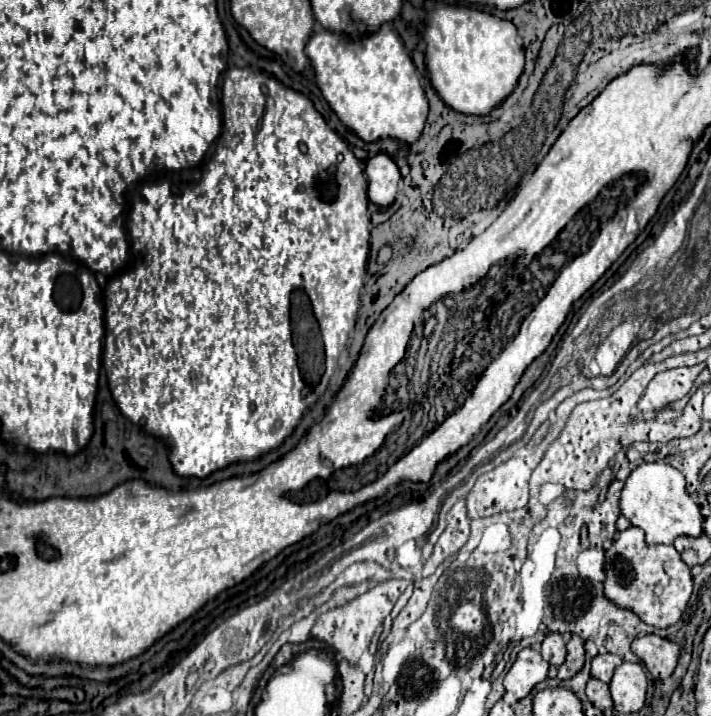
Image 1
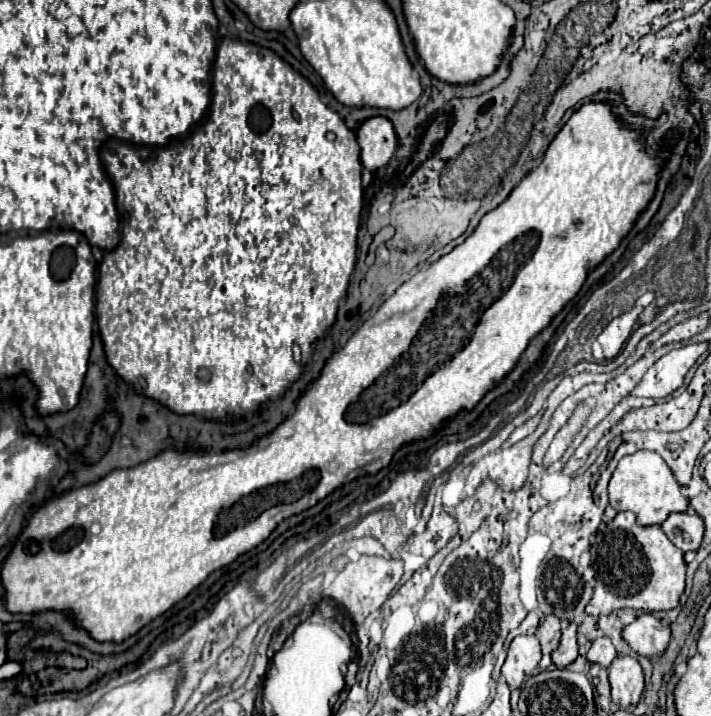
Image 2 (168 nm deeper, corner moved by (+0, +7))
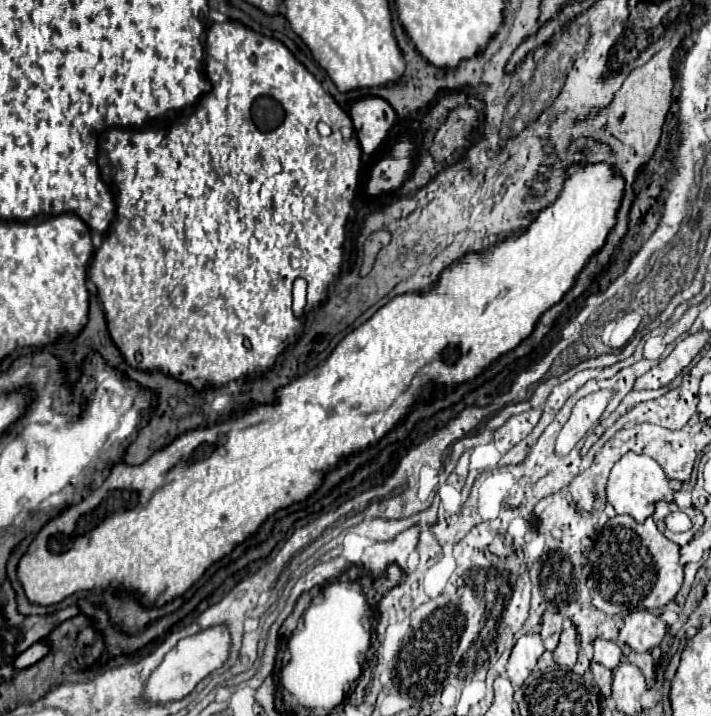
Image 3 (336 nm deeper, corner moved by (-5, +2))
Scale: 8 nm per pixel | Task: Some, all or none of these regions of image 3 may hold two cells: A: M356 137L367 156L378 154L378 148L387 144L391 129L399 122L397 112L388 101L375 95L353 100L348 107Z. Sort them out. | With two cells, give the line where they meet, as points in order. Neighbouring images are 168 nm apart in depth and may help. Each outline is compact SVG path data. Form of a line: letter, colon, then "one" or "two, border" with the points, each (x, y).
A: one

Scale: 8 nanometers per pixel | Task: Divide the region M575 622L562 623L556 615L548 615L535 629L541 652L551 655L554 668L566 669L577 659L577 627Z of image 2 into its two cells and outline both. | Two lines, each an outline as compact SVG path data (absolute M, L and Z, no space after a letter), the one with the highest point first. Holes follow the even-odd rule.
M548 615L538 624L535 629L541 652L544 655L551 655L558 649L561 642L563 623L556 615Z
M575 622L563 623L561 642L552 654L552 662L556 669L566 669L577 659L579 645L577 643L577 627Z

